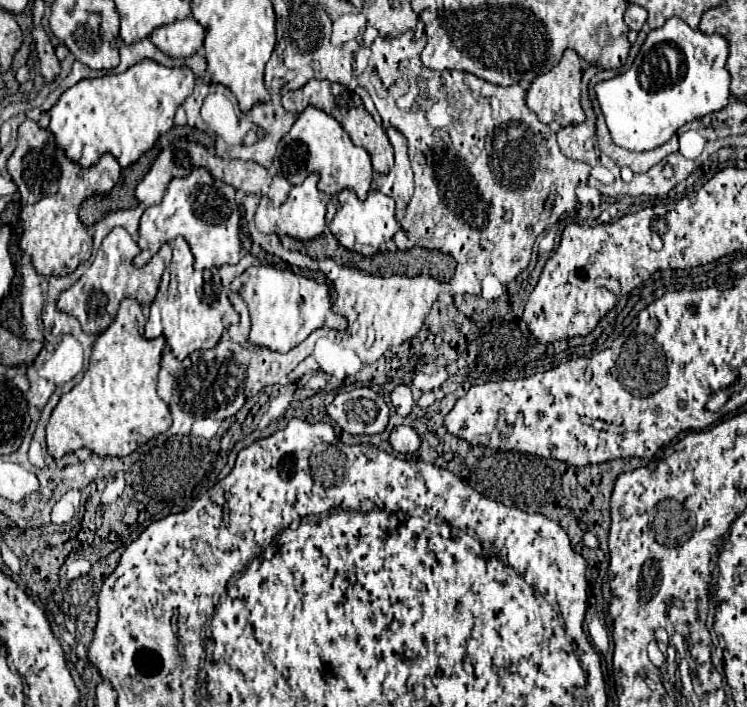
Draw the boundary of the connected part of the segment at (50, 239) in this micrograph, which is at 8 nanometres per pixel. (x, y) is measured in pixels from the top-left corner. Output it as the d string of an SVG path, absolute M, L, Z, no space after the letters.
M24 120L18 128L18 144L14 154L8 160L8 174L12 176L14 184L18 186L20 192L20 202L22 202L22 224L24 224L24 234L20 238L20 248L24 252L28 252L32 256L32 264L36 268L38 274L42 276L68 276L70 272L76 270L78 264L86 262L92 254L92 238L86 232L84 224L78 218L78 208L80 204L88 198L98 194L106 194L114 188L114 184L120 178L120 164L116 162L116 158L112 154L104 154L100 164L96 164L96 168L80 168L76 162L68 160L64 150L60 150L54 144L54 136L50 130L42 130L36 122L32 120Z

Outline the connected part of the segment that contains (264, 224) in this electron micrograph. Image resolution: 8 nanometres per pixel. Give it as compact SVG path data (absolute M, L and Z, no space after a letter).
M310 174L300 186L294 186L290 192L290 198L282 204L282 206L272 206L268 204L268 198L262 198L256 210L256 228L264 234L278 234L278 236L292 236L296 240L312 240L316 236L320 236L326 228L324 222L324 214L326 214L326 206L332 200L332 196L320 192L316 188L318 182L318 174Z

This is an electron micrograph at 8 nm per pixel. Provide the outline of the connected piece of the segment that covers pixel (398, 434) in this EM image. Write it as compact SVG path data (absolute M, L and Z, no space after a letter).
M396 426L392 432L390 432L390 446L396 450L396 452L402 452L402 454L412 454L420 448L420 436L416 434L414 428L410 426Z

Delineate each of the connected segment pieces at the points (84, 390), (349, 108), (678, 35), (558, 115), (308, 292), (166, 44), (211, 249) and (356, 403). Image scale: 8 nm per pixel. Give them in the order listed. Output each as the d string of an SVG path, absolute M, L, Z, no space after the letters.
M124 298L120 302L114 322L94 342L90 364L88 364L88 370L84 372L84 378L68 394L60 398L60 402L50 414L50 420L46 424L46 440L48 440L48 454L52 458L58 460L64 454L74 452L78 448L88 448L102 458L104 456L122 458L134 452L140 444L168 430L168 426L172 424L172 416L168 406L156 394L161 353L166 339L163 335L152 340L144 338L142 336L144 324L146 324L146 316L142 312L142 306L134 298Z
M310 80L306 86L302 86L300 90L292 90L292 92L286 92L282 96L282 104L288 112L296 112L300 114L306 106L316 106L318 110L324 110L326 114L330 114L332 118L336 118L342 128L348 132L350 140L356 144L356 146L362 146L366 148L366 152L370 154L372 158L372 168L380 174L388 174L390 166L394 164L394 150L392 150L392 144L388 142L388 136L384 134L382 126L378 126L374 122L374 118L366 112L360 96L356 92L350 92L348 88L344 88L342 84L332 84L328 80Z
M678 16L662 28L650 30L630 68L594 86L614 144L634 152L654 150L686 122L722 110L730 98L726 58L728 42L724 36L692 30Z
M564 50L560 62L546 74L540 74L532 80L528 92L526 92L526 106L536 112L536 116L544 124L554 126L568 126L568 124L580 124L584 122L584 112L580 106L580 58L574 50Z
M252 266L232 282L232 290L236 290L248 304L252 318L250 342L256 346L264 346L274 352L288 352L318 328L346 328L346 318L332 312L328 286L318 284L312 278L304 278L302 274L294 274L292 270Z
M190 16L160 26L150 34L152 44L170 58L188 58L204 44L204 28Z
M196 168L188 178L174 178L160 204L144 210L140 218L140 254L132 260L136 268L144 266L162 244L174 240L178 234L186 238L194 254L196 270L238 264L240 260L240 230L238 230L238 206L234 202L236 190L226 182L214 180L204 168Z
M370 388L340 392L326 406L326 414L348 434L380 434L388 424L388 404Z

